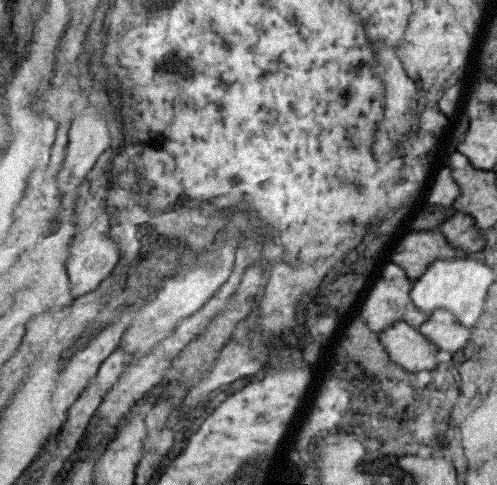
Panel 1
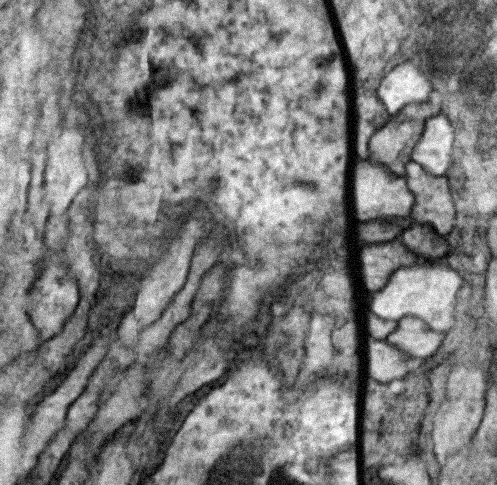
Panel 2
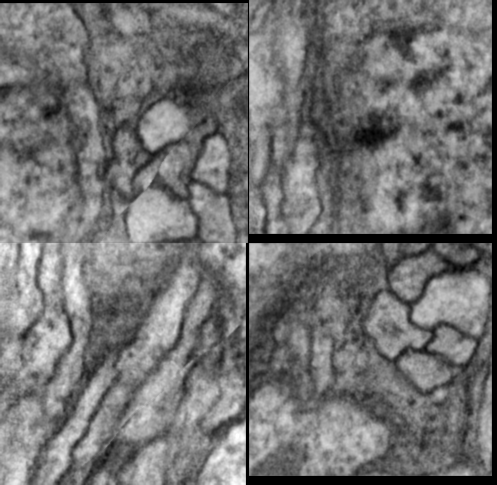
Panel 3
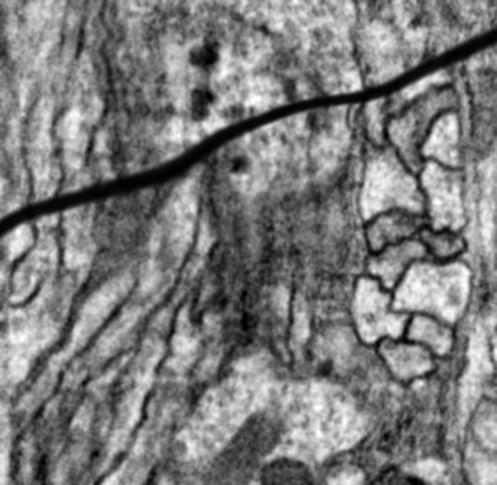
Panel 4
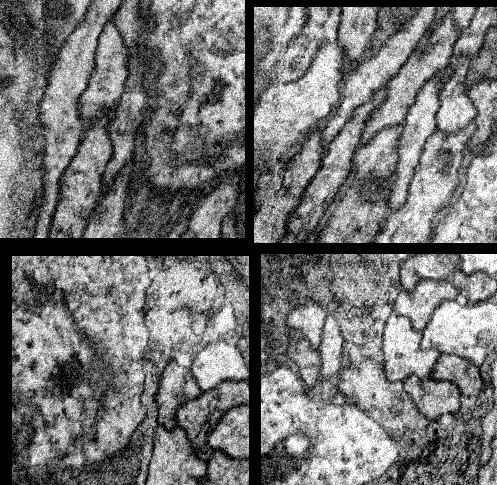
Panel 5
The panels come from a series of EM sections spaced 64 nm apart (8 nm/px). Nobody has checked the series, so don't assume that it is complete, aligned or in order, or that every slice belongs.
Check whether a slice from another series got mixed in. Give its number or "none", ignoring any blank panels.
none

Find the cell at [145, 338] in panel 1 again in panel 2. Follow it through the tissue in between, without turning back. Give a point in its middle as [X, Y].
[145, 302]

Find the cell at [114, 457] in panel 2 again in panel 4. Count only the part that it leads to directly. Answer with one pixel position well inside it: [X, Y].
[138, 381]

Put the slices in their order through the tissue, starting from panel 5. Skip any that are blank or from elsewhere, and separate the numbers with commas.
5, 4, 3, 2, 1

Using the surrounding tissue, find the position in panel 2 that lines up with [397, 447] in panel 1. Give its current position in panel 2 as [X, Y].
[377, 459]

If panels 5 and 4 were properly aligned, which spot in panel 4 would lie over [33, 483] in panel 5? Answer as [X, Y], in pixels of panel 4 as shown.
[246, 205]

